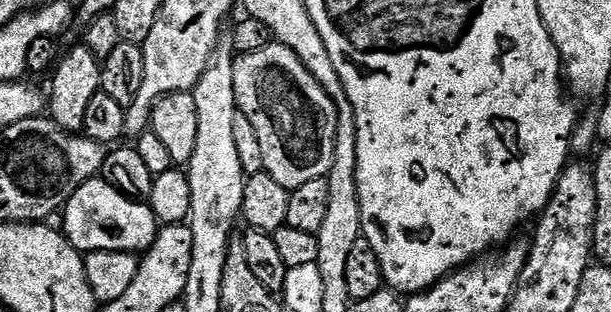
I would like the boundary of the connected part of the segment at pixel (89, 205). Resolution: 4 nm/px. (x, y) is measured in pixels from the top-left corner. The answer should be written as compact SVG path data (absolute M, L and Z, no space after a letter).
M103 178L86 181L64 205L63 216L64 235L84 254L102 250L143 254L152 247L158 231L156 215L147 203L123 196L113 184Z

